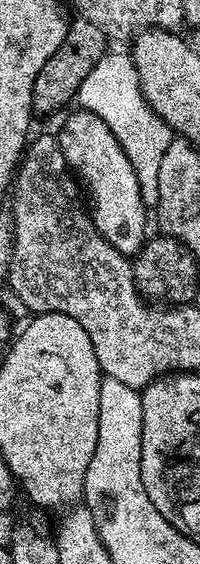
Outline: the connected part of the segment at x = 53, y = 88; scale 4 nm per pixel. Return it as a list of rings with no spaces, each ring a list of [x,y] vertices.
[[[76,18],[69,23],[66,30],[66,38],[62,38],[62,46],[46,58],[46,66],[38,70],[34,78],[34,90],[32,91],[32,111],[37,117],[48,116],[59,108],[64,108],[68,103],[76,100],[76,92],[82,86],[82,78],[98,66],[104,53],[109,51],[110,41],[106,33],[99,29],[93,22]]]

